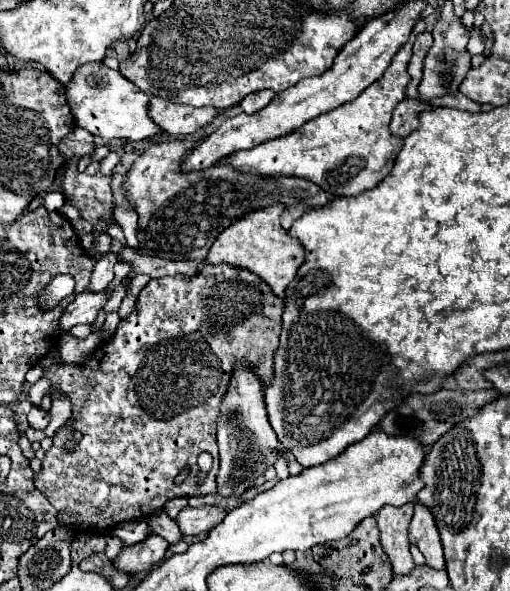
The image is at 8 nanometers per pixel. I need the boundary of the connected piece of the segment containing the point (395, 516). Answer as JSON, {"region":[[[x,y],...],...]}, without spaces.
{"region":[[[387,505],[377,515],[377,525],[381,533],[379,541],[393,565],[395,575],[407,575],[415,567],[407,539],[407,525],[411,517],[413,517],[413,505],[403,505],[403,507]]]}

